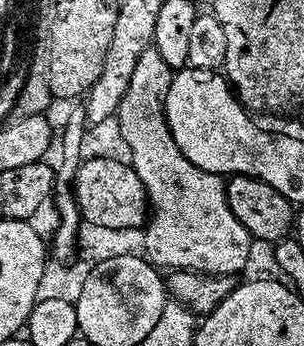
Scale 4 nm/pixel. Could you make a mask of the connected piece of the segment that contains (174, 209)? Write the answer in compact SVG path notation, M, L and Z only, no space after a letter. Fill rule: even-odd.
M148 48L140 54L140 59L132 71L132 83L128 83L128 91L124 91L124 99L120 99L120 107L116 114L116 124L120 140L130 148L128 163L140 175L140 183L146 185L146 195L152 216L145 226L147 249L145 256L151 265L166 271L175 269L194 269L198 273L229 273L238 272L250 261L250 232L232 215L232 207L228 207L226 198L226 181L223 174L209 173L196 163L188 163L176 147L176 139L172 139L172 131L166 122L166 96L172 83L175 70L164 63L160 51Z

